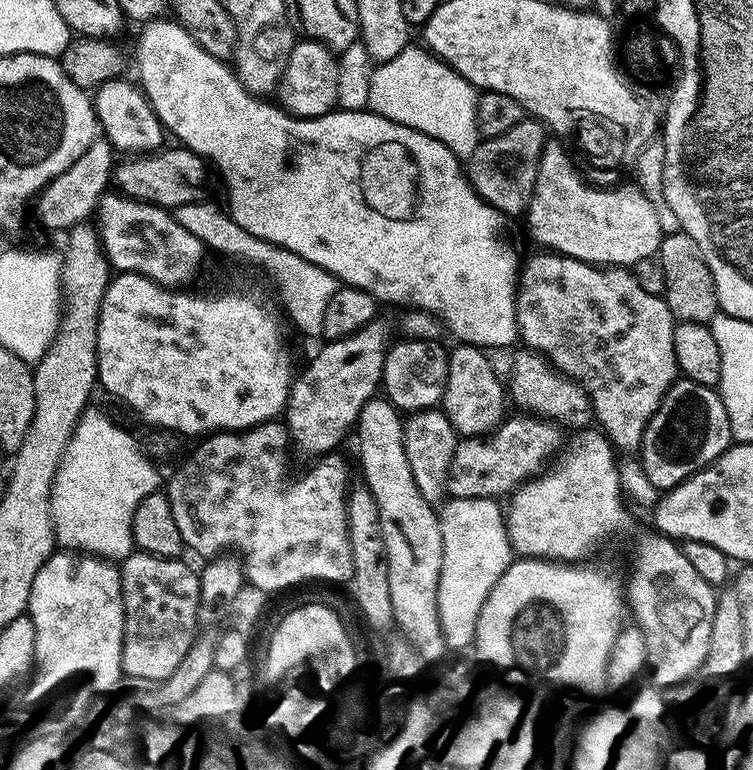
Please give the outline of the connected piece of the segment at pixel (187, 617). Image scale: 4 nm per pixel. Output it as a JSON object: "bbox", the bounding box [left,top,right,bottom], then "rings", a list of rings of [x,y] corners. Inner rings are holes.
{"bbox":[119,550,200,682],"rings":[[[134,550],[119,565],[124,611],[120,671],[125,677],[163,682],[190,650],[198,624],[200,577],[196,568],[182,561]]]}

